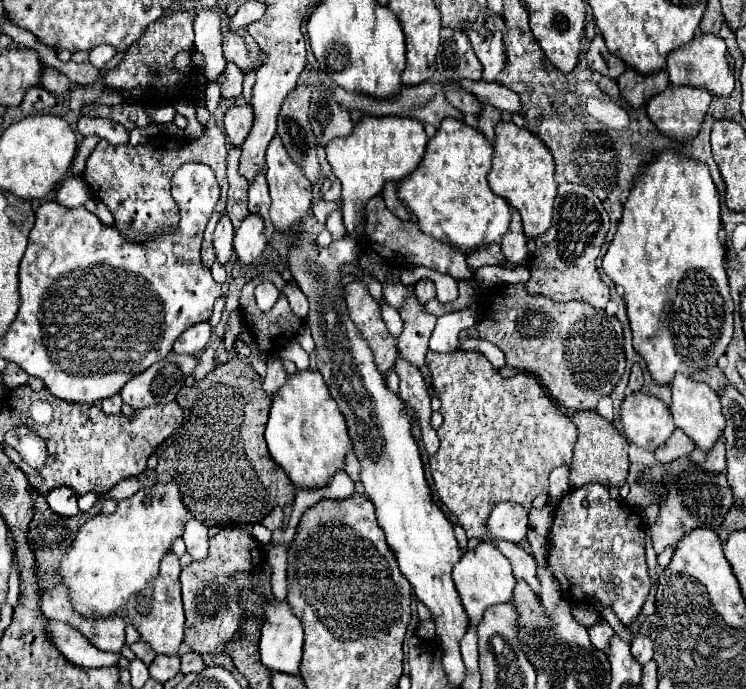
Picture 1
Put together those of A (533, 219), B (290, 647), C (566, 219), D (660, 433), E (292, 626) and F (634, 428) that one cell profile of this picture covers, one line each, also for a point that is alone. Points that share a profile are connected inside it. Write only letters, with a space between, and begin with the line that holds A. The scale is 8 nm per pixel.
A
B E
C
D F

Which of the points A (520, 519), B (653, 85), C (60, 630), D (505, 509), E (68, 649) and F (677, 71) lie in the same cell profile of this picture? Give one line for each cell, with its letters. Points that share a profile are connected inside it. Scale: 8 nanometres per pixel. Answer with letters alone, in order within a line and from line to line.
A D
B
C E
F

